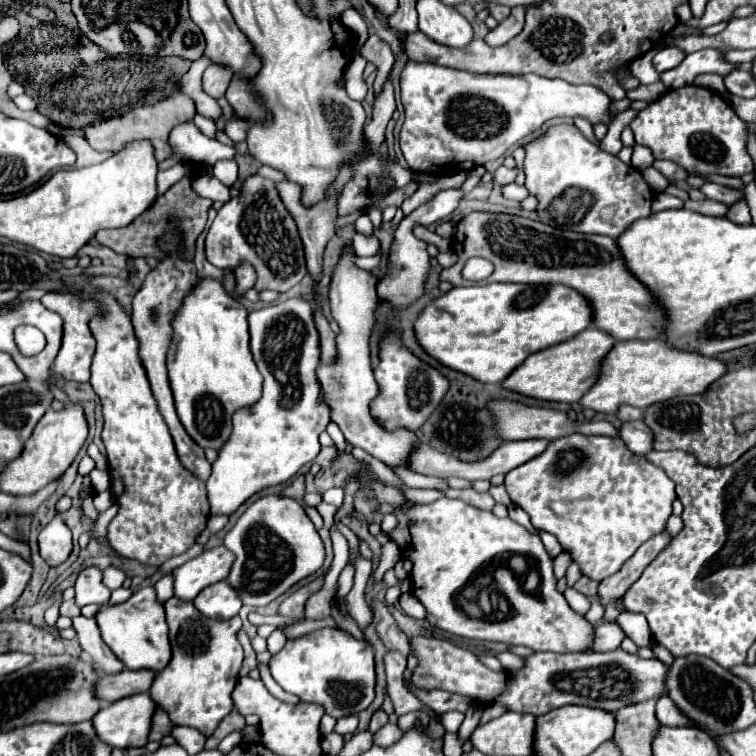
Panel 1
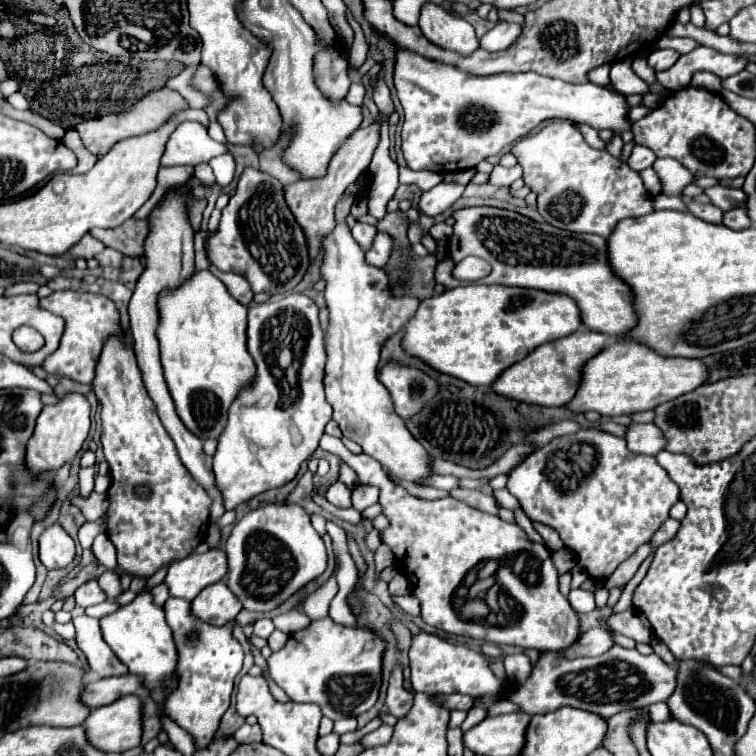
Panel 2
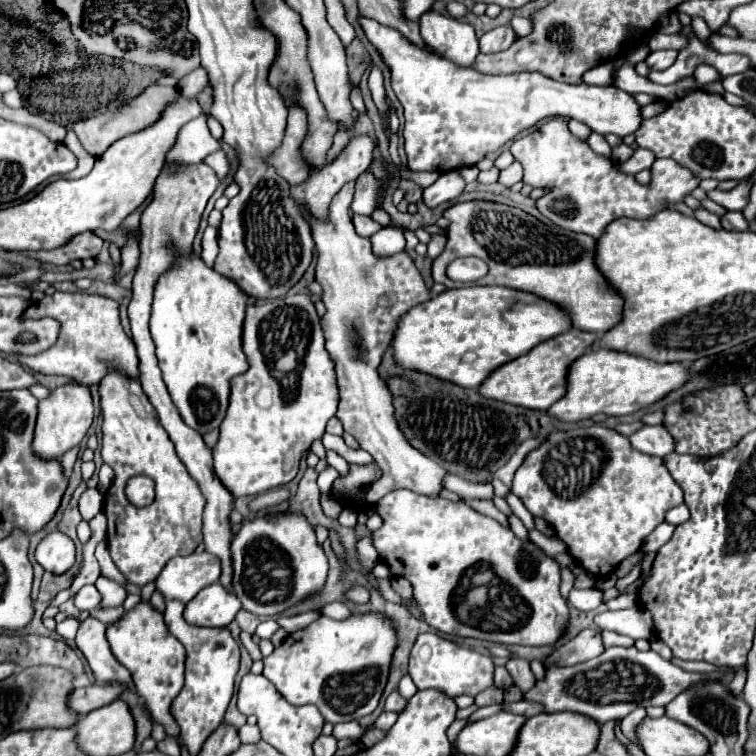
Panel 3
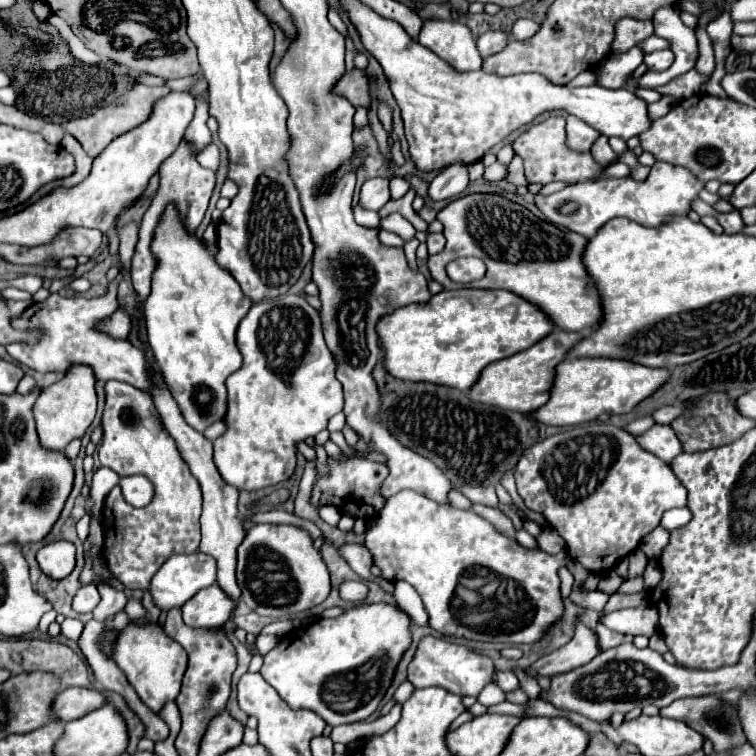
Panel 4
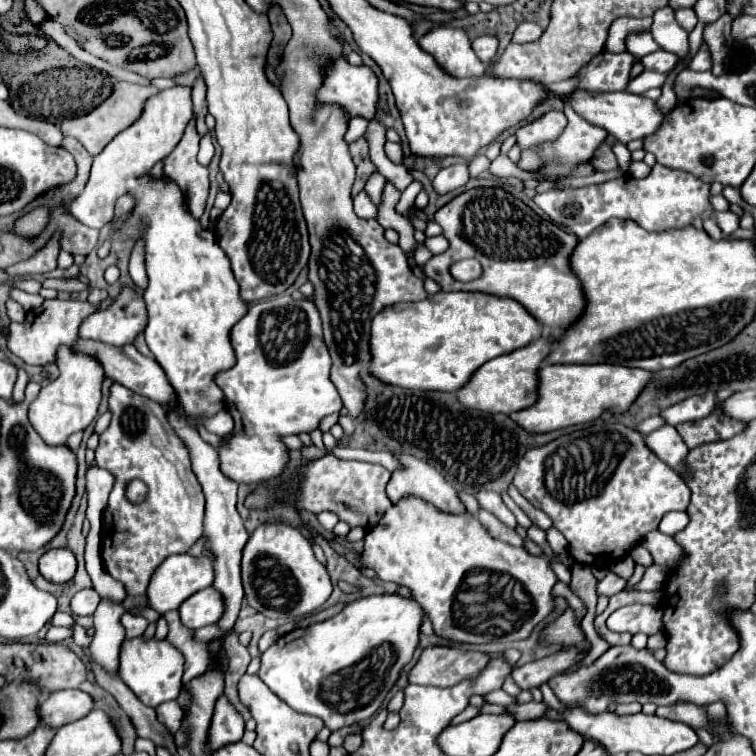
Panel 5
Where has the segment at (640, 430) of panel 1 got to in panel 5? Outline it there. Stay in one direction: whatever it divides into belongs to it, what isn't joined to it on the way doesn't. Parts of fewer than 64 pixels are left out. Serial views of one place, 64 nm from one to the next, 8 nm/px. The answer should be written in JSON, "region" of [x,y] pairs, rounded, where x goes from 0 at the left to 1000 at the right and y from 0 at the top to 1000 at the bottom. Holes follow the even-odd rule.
{"region":[[[876,563],[876,566],[865,569],[862,574],[854,577],[854,587],[902,635],[910,635],[913,632],[913,616],[907,614],[910,590],[905,587],[905,582],[899,579],[899,574],[897,574],[897,569],[892,563]]]}

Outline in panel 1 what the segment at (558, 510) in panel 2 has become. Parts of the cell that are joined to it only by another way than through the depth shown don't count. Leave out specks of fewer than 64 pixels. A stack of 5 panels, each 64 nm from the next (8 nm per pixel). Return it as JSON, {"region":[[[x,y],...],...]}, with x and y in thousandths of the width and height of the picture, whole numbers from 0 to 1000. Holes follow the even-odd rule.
{"region":[[[754,574],[751,579],[735,579],[725,587],[725,593],[720,595],[720,601],[714,601],[714,606],[704,606],[704,611],[696,611],[693,616],[685,616],[683,622],[675,622],[669,627],[669,635],[667,635],[667,643],[677,659],[680,667],[685,667],[704,688],[706,698],[709,701],[722,701],[728,706],[733,706],[738,712],[738,717],[743,720],[743,725],[749,730],[757,733],[757,741],[770,751],[770,759],[788,767],[788,770],[796,770],[799,765],[810,762],[812,757],[820,754],[820,749],[862,709],[873,706],[881,696],[881,688],[884,683],[889,680],[889,664],[894,661],[894,651],[892,651],[892,638],[878,627],[878,622],[873,622],[870,616],[865,616],[862,611],[857,611],[857,606],[852,603],[844,603],[844,601],[836,601],[825,585],[820,579],[807,579],[807,577],[772,577],[772,574]]]}

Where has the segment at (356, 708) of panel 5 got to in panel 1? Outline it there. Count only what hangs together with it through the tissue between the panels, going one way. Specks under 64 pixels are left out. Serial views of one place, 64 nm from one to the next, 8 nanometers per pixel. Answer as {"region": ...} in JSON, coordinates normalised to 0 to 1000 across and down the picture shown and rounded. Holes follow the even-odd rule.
{"region":[[[423,831],[392,847],[381,847],[378,854],[360,868],[360,894],[362,899],[384,918],[394,921],[399,929],[423,931],[431,944],[439,950],[455,950],[471,942],[484,939],[495,929],[495,907],[497,907],[497,889],[495,889],[495,857],[489,857],[487,847],[474,847],[463,836],[450,831]]]}

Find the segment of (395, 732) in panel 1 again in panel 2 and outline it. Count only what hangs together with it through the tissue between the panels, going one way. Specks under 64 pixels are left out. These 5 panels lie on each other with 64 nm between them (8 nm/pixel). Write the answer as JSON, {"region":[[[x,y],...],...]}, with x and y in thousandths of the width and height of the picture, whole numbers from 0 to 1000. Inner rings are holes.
{"region":[[[505,958],[500,966],[495,966],[495,968],[484,971],[484,974],[481,974],[476,981],[479,981],[479,987],[481,987],[481,989],[489,989],[489,987],[511,984],[516,976],[519,976],[519,960]]]}

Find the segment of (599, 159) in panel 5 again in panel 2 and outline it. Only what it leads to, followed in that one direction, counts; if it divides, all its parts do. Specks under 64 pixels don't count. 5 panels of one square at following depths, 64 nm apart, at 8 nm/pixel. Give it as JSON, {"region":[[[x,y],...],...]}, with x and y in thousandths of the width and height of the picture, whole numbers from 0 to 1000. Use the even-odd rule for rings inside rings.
{"region":[[[765,164],[767,167],[767,175],[770,175],[770,180],[772,180],[772,185],[783,193],[783,196],[794,196],[794,198],[802,198],[802,188],[791,180],[791,175],[786,172],[786,169],[780,169],[780,167],[775,167],[775,164]]]}

